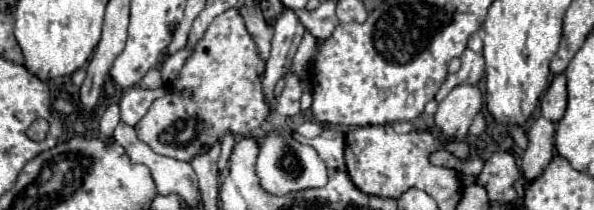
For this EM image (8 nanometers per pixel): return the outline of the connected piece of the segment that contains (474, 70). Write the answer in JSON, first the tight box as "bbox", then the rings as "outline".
{"bbox":[436,50,484,102],"outline":[[[464,50],[464,54],[460,56],[462,60],[462,68],[456,74],[450,74],[444,84],[440,86],[436,94],[436,102],[440,102],[452,88],[460,86],[460,84],[478,84],[484,76],[484,58],[482,54],[476,54],[472,50]]]}

